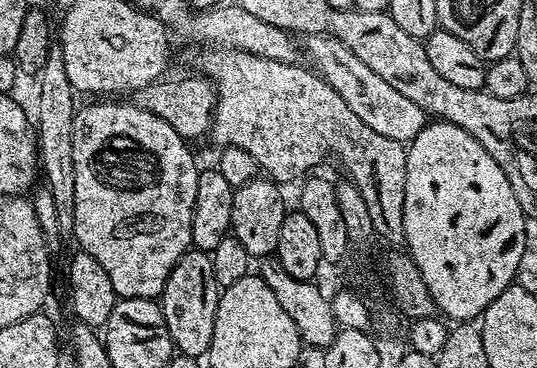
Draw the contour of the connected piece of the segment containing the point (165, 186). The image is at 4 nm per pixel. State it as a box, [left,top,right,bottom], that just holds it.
[72,100,200,299]

